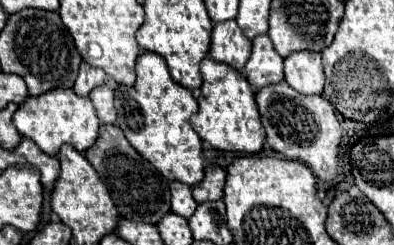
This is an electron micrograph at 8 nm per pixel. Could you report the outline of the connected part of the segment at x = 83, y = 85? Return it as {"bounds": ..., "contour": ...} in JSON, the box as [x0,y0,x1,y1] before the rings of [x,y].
{"bounds":[73,61,107,97],"contour":[[[83,61],[81,67],[79,67],[79,75],[77,75],[77,81],[73,85],[73,91],[77,95],[83,95],[85,97],[85,95],[89,95],[91,89],[95,89],[99,85],[105,85],[105,81],[107,81],[107,75],[105,75],[103,69],[91,67],[91,65],[87,65]]]}

